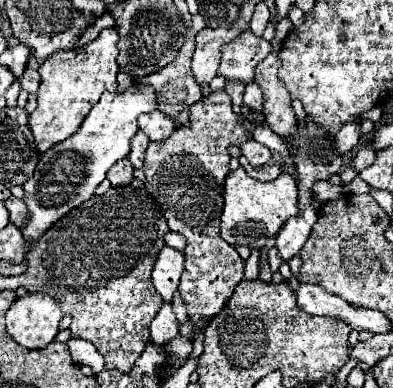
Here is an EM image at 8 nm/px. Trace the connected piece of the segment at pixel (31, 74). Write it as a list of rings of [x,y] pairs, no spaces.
[[[31,55],[29,57],[29,61],[27,61],[27,69],[25,69],[25,73],[23,73],[23,77],[19,79],[21,81],[21,89],[25,89],[27,93],[37,93],[37,89],[39,89],[39,59],[35,57],[35,55]]]

